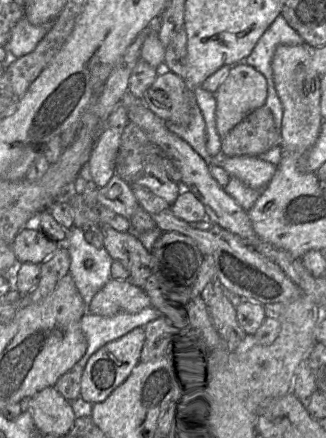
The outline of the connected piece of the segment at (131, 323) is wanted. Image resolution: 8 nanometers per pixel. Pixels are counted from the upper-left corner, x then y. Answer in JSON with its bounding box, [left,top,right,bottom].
[77,307,163,367]

